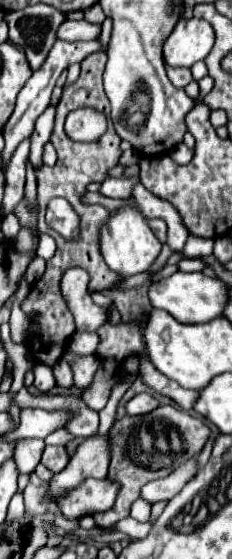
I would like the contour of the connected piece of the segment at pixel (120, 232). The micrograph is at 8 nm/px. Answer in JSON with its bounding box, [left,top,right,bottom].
[101,209,161,279]

